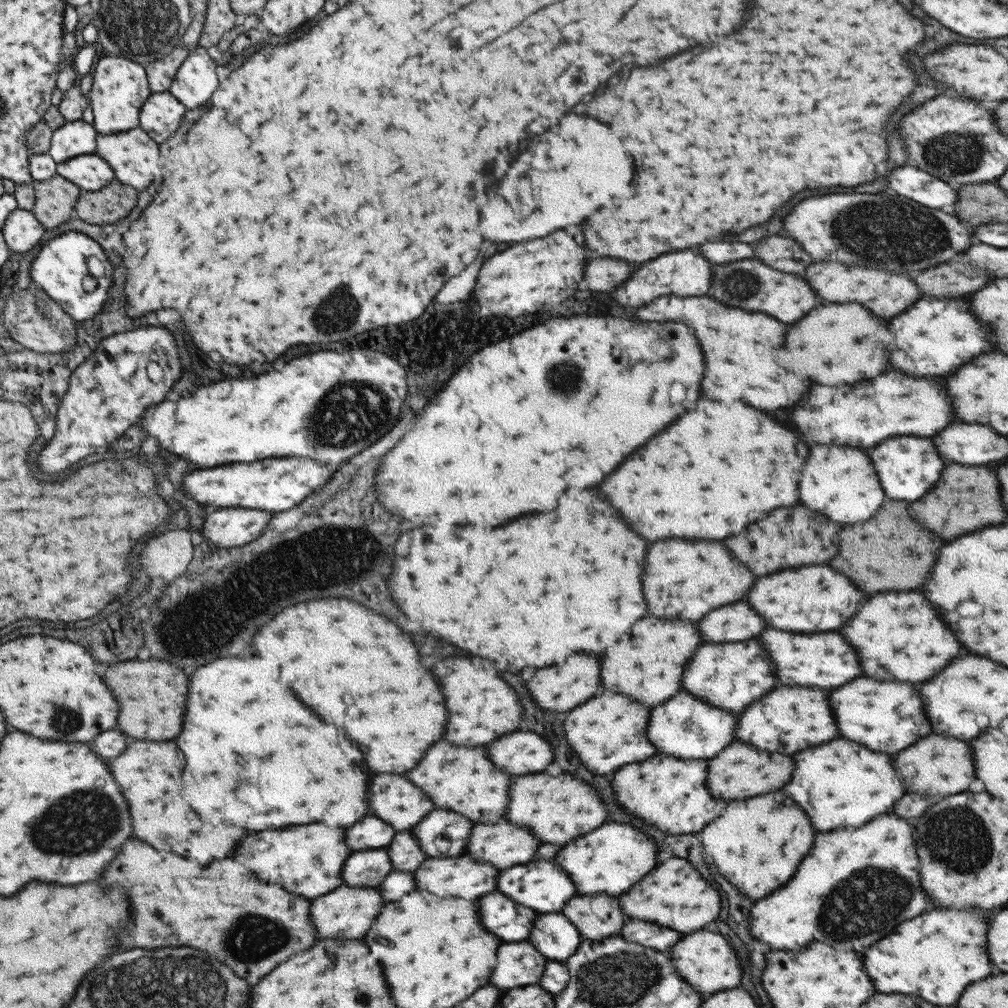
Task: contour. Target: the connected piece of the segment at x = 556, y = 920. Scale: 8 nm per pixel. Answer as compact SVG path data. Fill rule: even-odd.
M542 913L532 922L530 941L548 960L566 961L583 941L581 933L562 913Z

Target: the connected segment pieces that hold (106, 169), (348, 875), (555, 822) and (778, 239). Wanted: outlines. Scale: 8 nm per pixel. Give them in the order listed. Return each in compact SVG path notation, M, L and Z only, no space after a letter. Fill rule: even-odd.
M96 153L76 156L57 164L56 174L78 185L81 190L96 192L115 179L110 164Z
M384 848L355 851L342 866L344 885L376 887L388 874L394 872L390 853Z
M542 772L514 775L508 791L510 804L504 818L516 826L528 827L540 839L540 844L568 844L582 834L596 830L608 818L608 808L596 788L572 774L563 772L560 776L548 776Z
M782 235L768 236L752 242L754 258L760 259L774 269L786 273L802 273L810 264L816 262L796 239Z

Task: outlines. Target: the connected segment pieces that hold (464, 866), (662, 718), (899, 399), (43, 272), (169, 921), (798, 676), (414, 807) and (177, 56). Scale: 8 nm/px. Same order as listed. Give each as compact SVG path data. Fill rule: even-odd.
M464 854L453 857L430 857L416 870L416 888L430 891L438 897L452 895L464 900L479 900L480 897L494 893L496 878L503 871L486 861L478 861Z
M681 690L668 698L666 704L654 708L650 718L650 741L658 746L660 752L680 759L714 758L735 741L736 726L738 713L725 712L724 709Z
M898 370L854 386L814 386L810 396L790 410L790 424L798 428L804 442L874 446L882 440L898 436L934 436L952 424L952 400L940 376L920 378Z
M64 232L44 242L36 260L32 262L30 277L75 321L82 322L94 318L102 310L112 286L114 266L108 262L104 250L94 239L79 232ZM94 250L100 250L100 254L94 256Z
M128 838L124 850L116 856L112 868L108 868L100 882L120 884L126 888L132 902L132 924L122 934L126 948L185 947L208 953L225 966L232 968L238 977L258 984L264 976L273 972L282 962L300 951L308 950L318 941L317 928L312 925L311 902L302 895L294 895L282 889L281 884L260 885L260 879L234 860L216 860L208 866L186 860L168 850L156 850L140 839Z
M768 627L766 630L762 630L759 638L770 650L772 662L776 666L776 676L782 684L836 688L836 686L848 684L850 680L862 676L858 652L846 642L844 635L838 631L791 633Z
M378 774L372 778L372 792L368 792L368 803L370 803L370 814L390 823L396 832L410 831L412 826L418 824L425 818L428 812L434 810L434 801L420 789L414 786L408 778L398 774Z
M176 46L164 58L158 58L147 64L145 71L151 92L168 91L176 77L180 64L188 58L190 50L186 47Z

